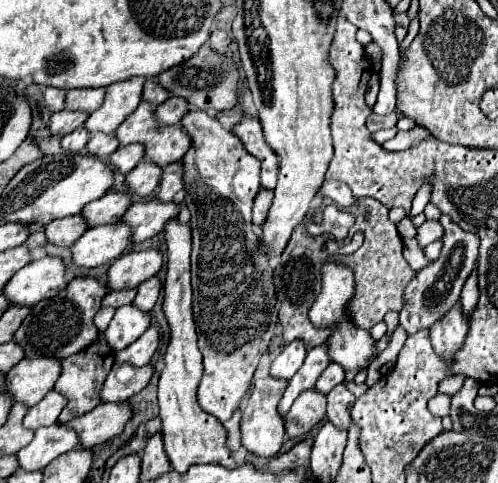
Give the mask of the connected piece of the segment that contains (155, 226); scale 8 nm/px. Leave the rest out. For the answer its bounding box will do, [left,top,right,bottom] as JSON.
[122,199,180,243]

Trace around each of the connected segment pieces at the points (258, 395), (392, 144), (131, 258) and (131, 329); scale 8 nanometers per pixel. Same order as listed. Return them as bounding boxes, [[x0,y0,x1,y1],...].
[[240,379,286,457],[382,127,428,151],[108,249,164,291],[104,305,150,351]]

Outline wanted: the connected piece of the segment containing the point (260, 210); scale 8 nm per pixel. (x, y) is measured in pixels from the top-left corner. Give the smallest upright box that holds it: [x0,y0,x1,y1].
[254,189,272,233]

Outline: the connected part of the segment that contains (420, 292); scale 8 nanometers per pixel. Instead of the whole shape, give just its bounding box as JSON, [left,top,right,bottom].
[400,215,480,335]

